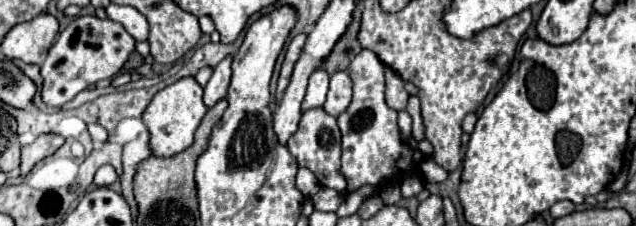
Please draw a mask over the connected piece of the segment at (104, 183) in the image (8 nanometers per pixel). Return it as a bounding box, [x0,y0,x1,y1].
[95,165,119,187]

